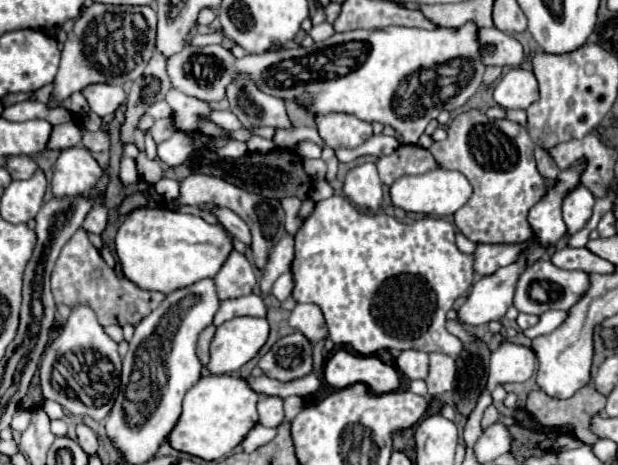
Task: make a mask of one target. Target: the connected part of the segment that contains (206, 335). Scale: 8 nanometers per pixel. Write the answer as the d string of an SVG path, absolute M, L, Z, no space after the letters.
M211 324L199 334L199 340L197 340L197 356L199 356L203 366L209 362L209 342L211 342L213 334L215 334L215 326Z

